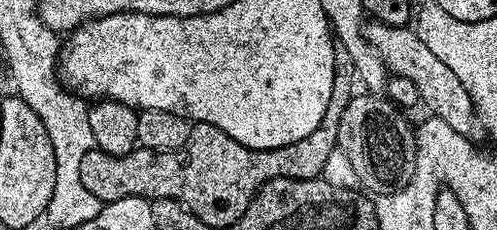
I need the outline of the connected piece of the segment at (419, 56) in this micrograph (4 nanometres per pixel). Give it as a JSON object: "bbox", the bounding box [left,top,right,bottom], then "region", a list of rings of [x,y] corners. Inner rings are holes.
{"bbox":[364,22,480,134],"region":[[[370,22],[364,28],[366,41],[380,54],[380,58],[386,63],[387,73],[409,78],[416,82],[416,90],[420,90],[422,95],[421,103],[425,104],[442,104],[441,111],[445,119],[450,121],[450,125],[457,132],[467,134],[473,133],[474,127],[479,127],[480,116],[474,106],[474,99],[464,90],[464,82],[436,58],[434,49],[424,46],[420,42],[417,31],[413,27],[407,26],[397,28],[395,24],[383,24],[381,22]],[[446,111],[446,112],[445,112]],[[478,115],[478,116],[477,116]]]}

